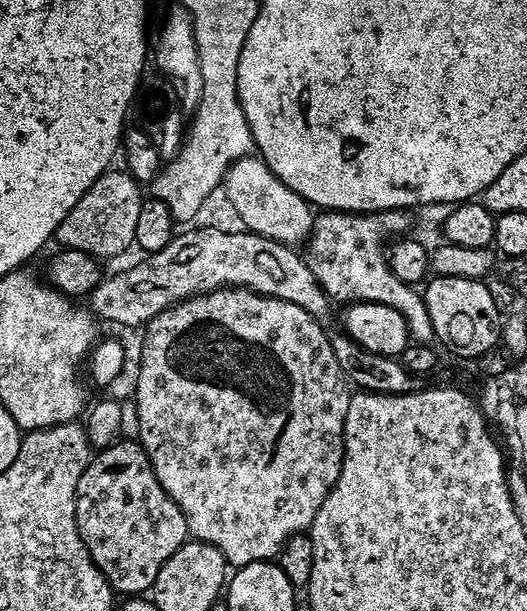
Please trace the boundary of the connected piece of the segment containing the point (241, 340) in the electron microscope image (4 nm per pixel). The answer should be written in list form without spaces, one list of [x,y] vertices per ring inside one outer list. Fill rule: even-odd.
[[[225,289],[187,299],[185,303],[162,312],[147,324],[147,331],[144,356],[140,359],[140,376],[136,379],[136,415],[140,418],[138,439],[162,489],[166,489],[178,509],[182,509],[189,536],[197,543],[209,543],[219,549],[229,568],[239,569],[275,560],[289,539],[311,532],[326,497],[330,497],[342,473],[346,413],[350,413],[354,391],[348,376],[338,365],[338,357],[334,357],[327,330],[313,315],[298,309],[298,305],[290,305],[290,301],[271,299],[243,289]]]

